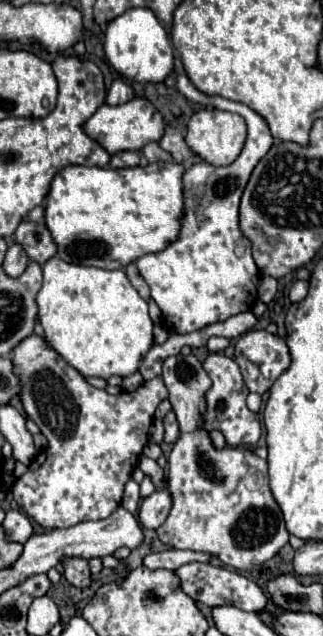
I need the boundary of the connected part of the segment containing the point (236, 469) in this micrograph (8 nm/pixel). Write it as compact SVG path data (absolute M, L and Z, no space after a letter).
M167 357L163 381L177 415L179 439L169 455L167 469L173 507L167 521L157 527L157 537L171 549L203 551L241 571L269 561L289 543L291 535L283 525L283 513L275 497L271 497L267 461L259 459L257 471L257 455L251 449L213 447L203 421L207 413L205 393L211 389L211 379L197 357Z

